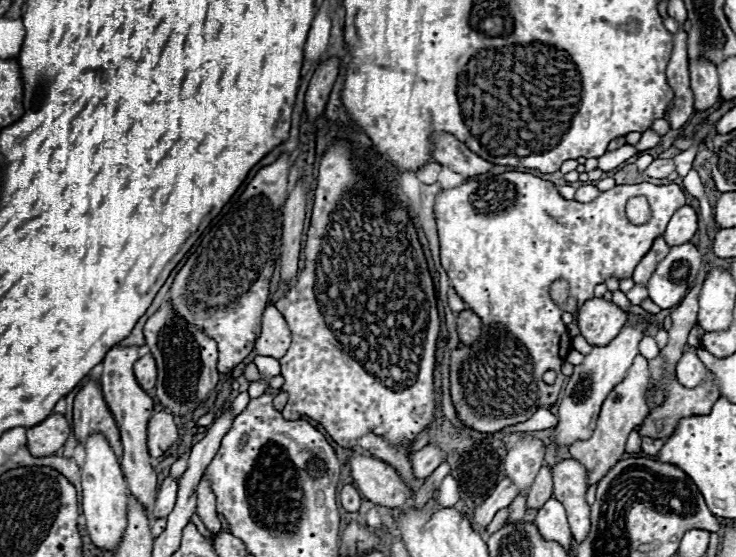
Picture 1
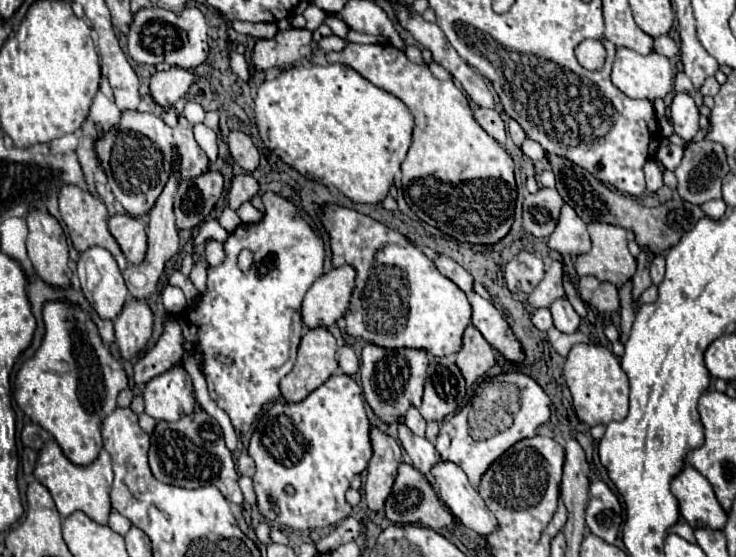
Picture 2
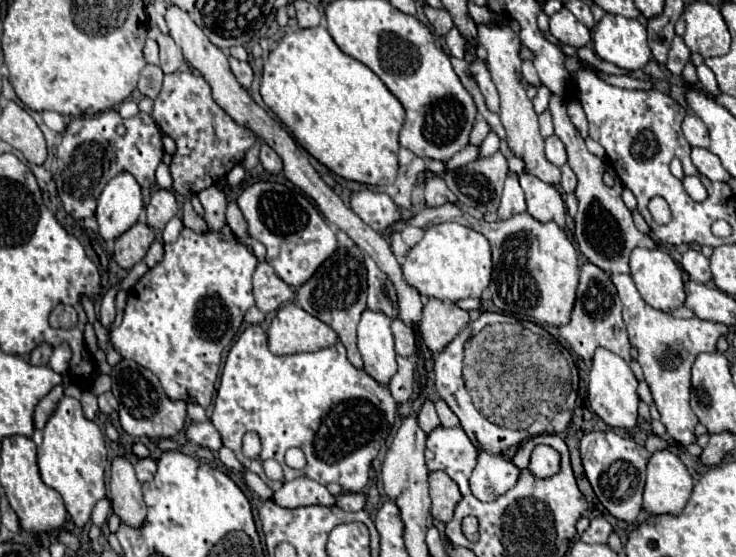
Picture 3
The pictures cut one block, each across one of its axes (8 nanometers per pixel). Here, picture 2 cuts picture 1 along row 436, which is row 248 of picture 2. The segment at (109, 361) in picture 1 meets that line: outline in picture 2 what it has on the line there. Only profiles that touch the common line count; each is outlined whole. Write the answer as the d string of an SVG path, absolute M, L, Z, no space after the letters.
M114 214L108 226L128 262L140 264L146 256L146 226L128 214Z

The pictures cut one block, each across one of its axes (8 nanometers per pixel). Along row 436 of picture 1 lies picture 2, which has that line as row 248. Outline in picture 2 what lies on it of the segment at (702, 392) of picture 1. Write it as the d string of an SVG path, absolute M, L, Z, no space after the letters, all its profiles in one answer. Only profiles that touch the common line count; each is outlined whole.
M548 154L546 158L556 176L558 194L562 196L566 204L570 204L576 210L576 214L584 222L606 222L606 224L618 224L626 230L632 230L636 234L636 242L640 244L640 248L648 248L654 254L662 254L664 250L668 250L680 240L684 230L676 226L694 226L704 216L700 206L694 206L684 200L668 200L666 204L660 204L658 208L646 208L638 204L636 200L632 200L630 196L624 196L618 190L604 186L598 178L594 178L582 166L556 154Z

